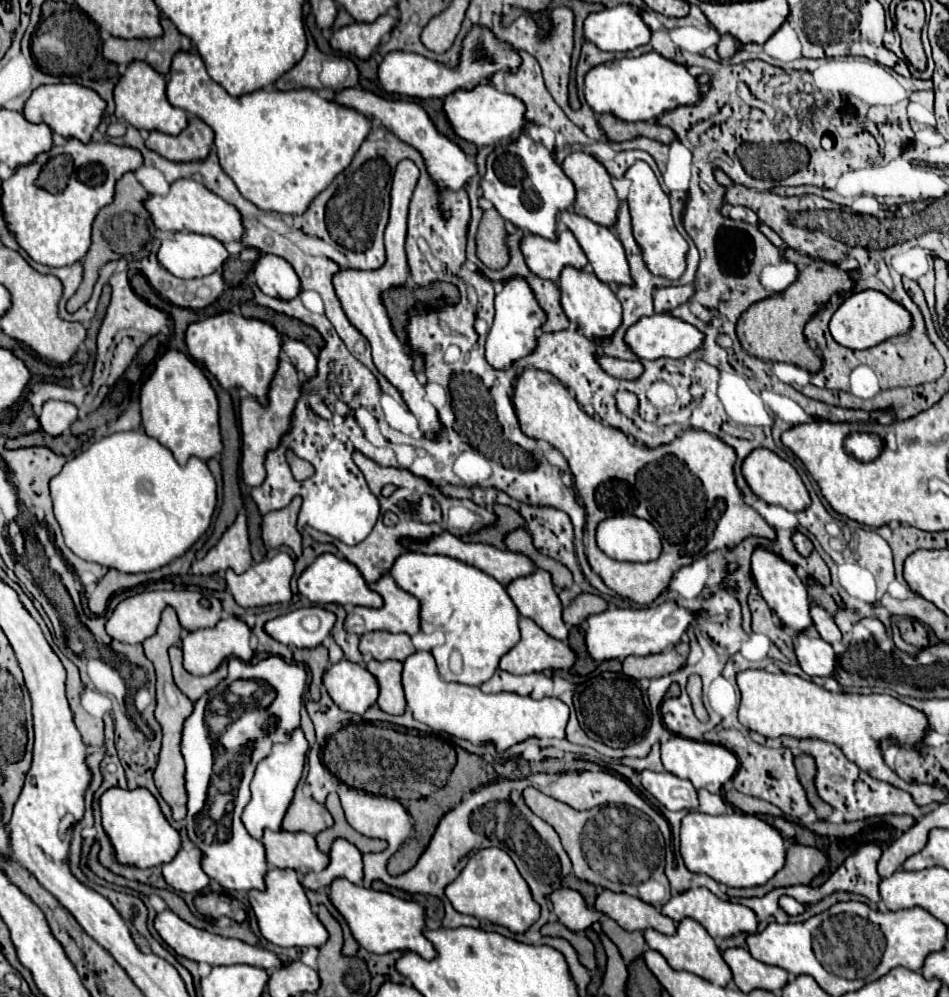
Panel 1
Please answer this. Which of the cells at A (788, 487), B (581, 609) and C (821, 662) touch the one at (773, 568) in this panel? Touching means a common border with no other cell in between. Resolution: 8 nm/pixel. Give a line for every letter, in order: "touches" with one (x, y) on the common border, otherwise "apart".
A: apart
B: apart
C: touches (799, 631)

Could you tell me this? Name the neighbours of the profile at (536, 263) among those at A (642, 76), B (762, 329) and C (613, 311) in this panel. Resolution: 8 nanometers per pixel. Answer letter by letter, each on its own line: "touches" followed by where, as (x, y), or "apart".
A: apart
B: apart
C: touches (569, 266)

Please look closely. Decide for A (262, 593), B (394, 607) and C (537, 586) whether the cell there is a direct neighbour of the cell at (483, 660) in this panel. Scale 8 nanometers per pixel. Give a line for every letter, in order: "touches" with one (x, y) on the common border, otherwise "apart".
A: apart
B: touches (409, 594)
C: touches (512, 600)

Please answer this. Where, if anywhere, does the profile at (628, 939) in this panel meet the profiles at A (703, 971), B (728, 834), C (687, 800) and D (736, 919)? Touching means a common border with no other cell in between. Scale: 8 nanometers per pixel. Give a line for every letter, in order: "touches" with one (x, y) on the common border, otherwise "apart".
A: touches (644, 938)
B: apart
C: apart
D: apart

